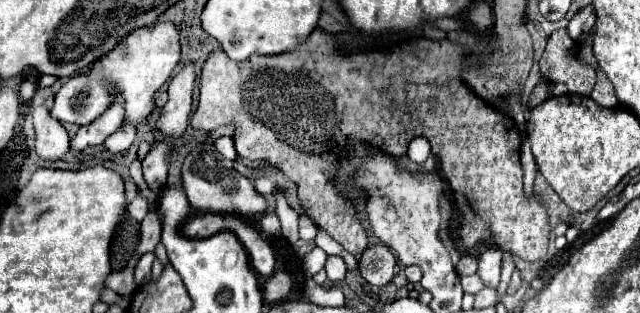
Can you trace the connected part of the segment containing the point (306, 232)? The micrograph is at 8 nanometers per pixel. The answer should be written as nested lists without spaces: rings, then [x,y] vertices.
[[[302,214],[300,216],[300,239],[305,241],[314,240],[317,232],[318,228],[314,226],[314,222],[306,214]]]

